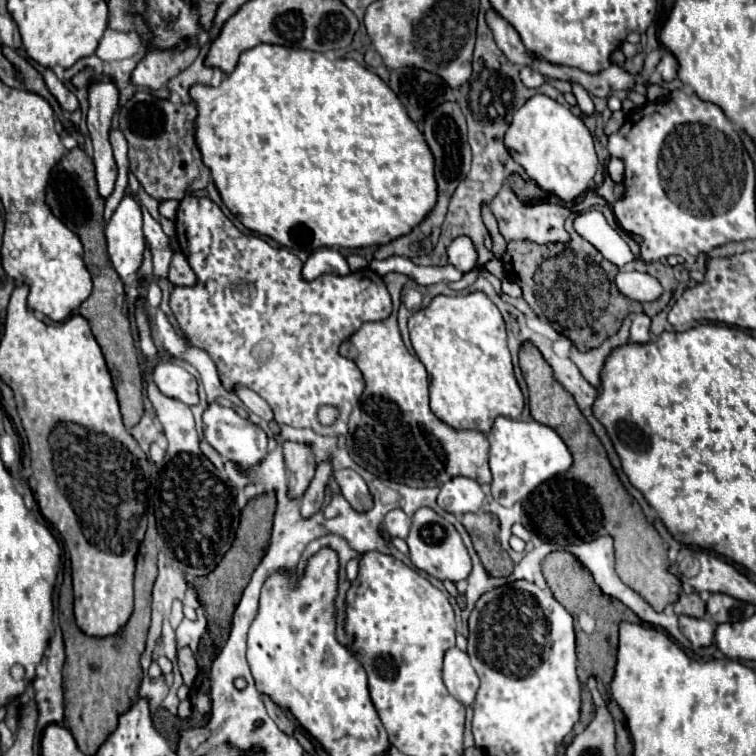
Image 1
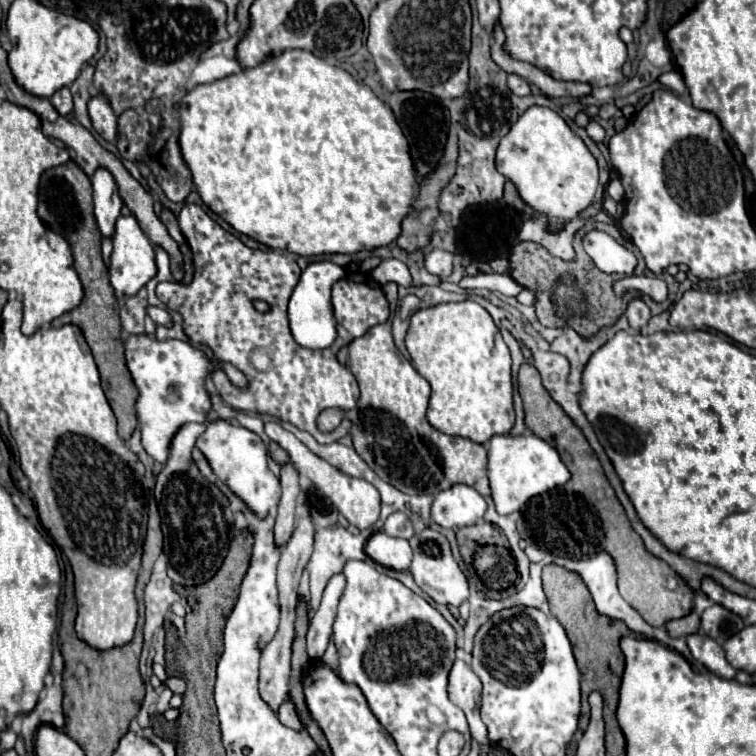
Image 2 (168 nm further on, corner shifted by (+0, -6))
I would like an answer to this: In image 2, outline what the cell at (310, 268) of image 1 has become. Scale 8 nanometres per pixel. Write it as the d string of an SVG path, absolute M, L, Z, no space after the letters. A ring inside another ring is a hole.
M329 260L313 262L303 270L299 284L295 286L295 290L291 294L289 308L287 308L289 328L291 328L291 334L299 346L311 348L311 350L323 350L335 342L335 338L337 338L335 326L337 324L335 324L333 304L331 304L331 286L337 280L341 280L341 276L345 276L345 270Z

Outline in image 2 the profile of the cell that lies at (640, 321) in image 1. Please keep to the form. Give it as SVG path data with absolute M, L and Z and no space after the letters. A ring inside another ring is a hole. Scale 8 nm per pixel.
M633 298L633 300L629 302L627 310L625 310L625 316L627 316L631 328L641 330L641 328L649 322L649 318L651 318L651 310L649 310L649 306L647 306L641 298Z

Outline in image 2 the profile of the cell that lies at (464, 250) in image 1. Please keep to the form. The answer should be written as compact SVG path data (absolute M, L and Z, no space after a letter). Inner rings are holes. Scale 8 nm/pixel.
M431 250L425 254L425 268L439 278L447 278L453 272L453 254L445 250Z

